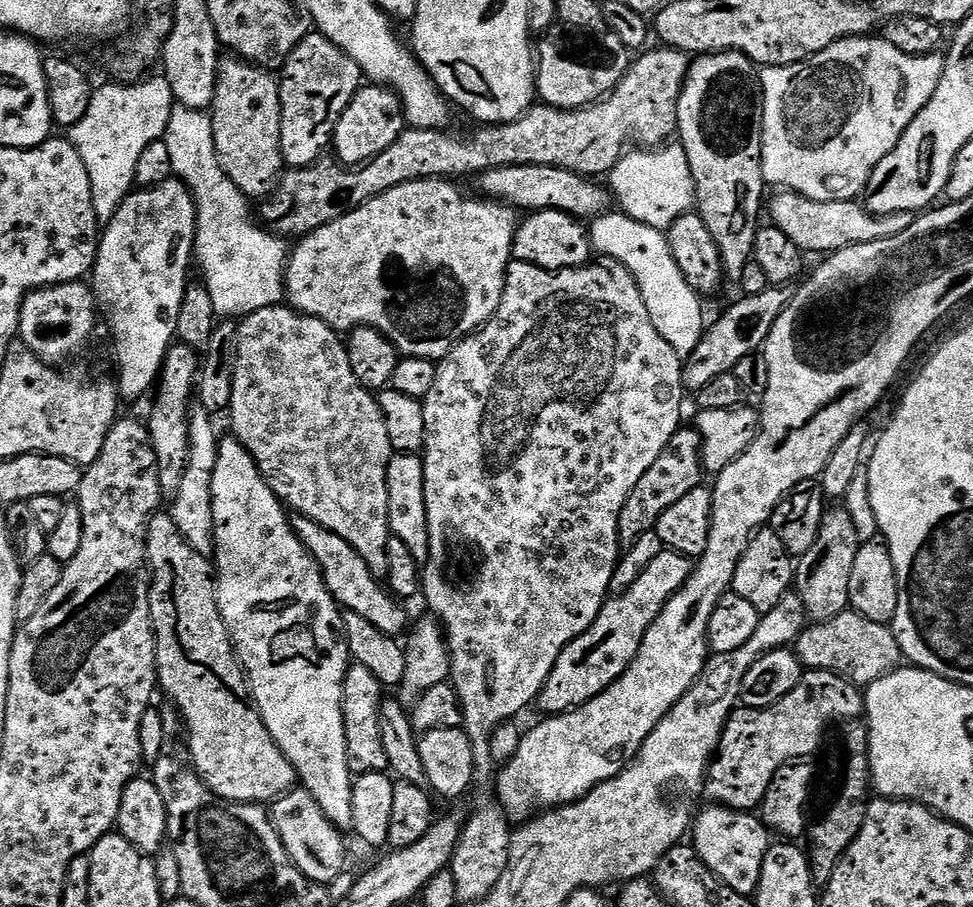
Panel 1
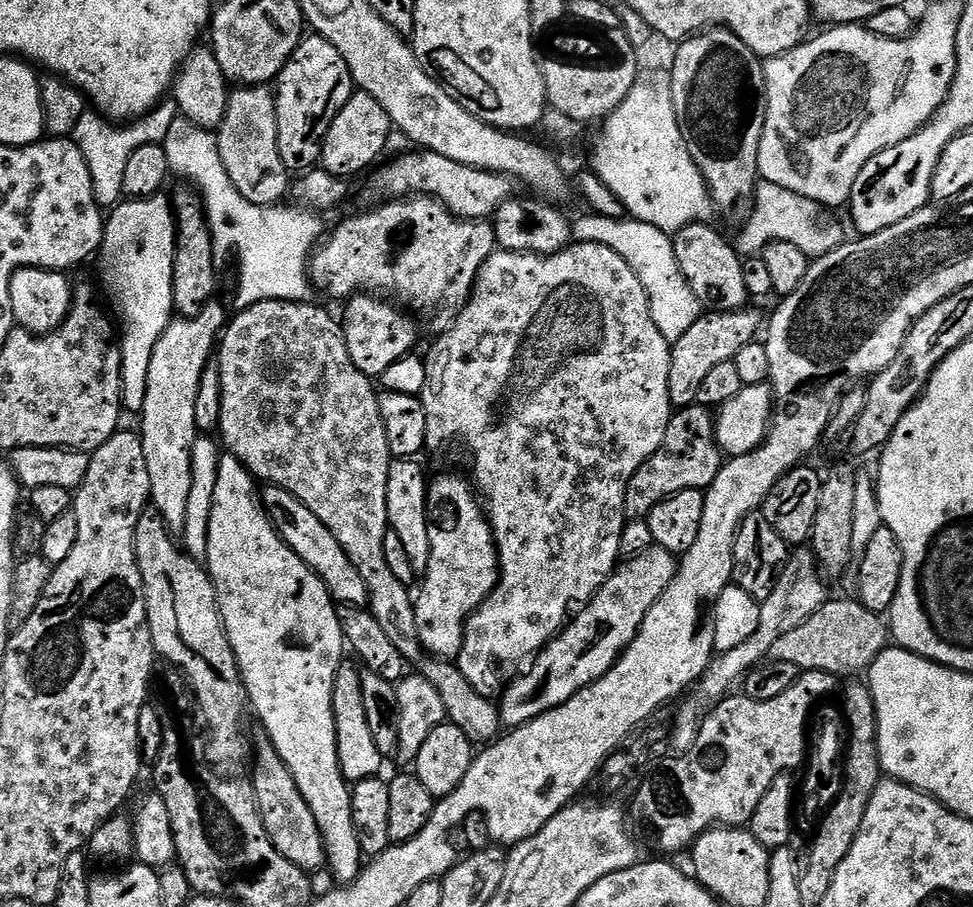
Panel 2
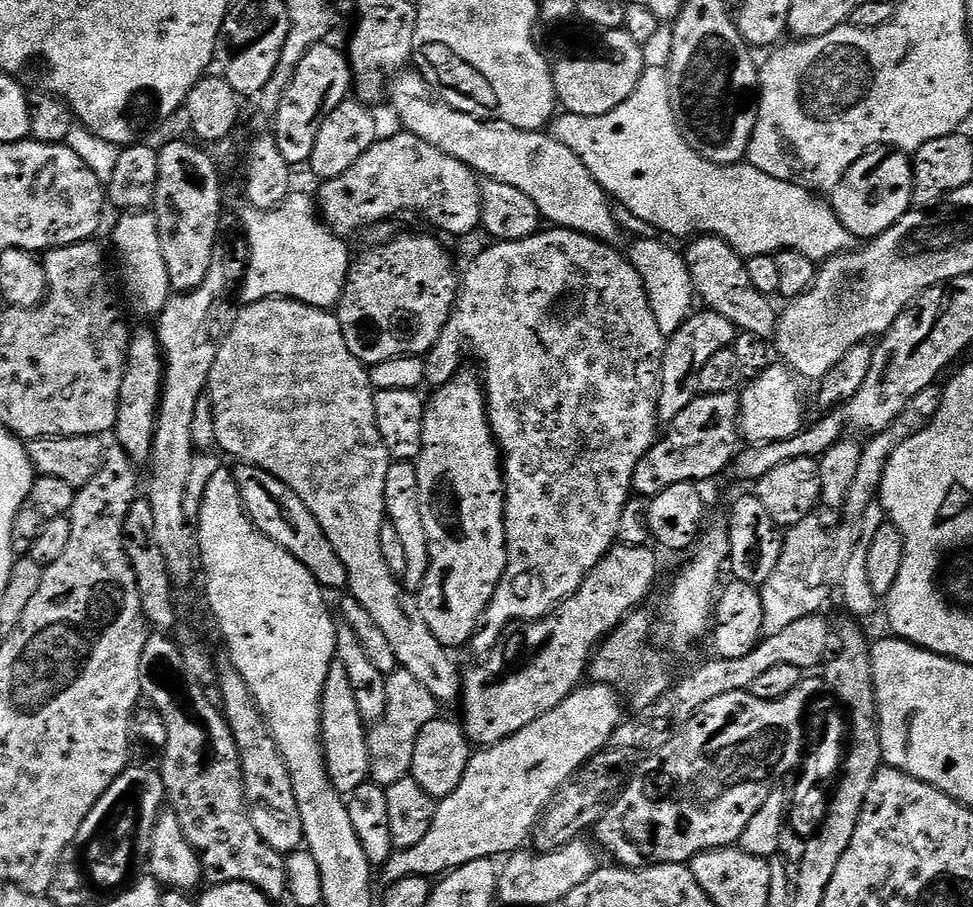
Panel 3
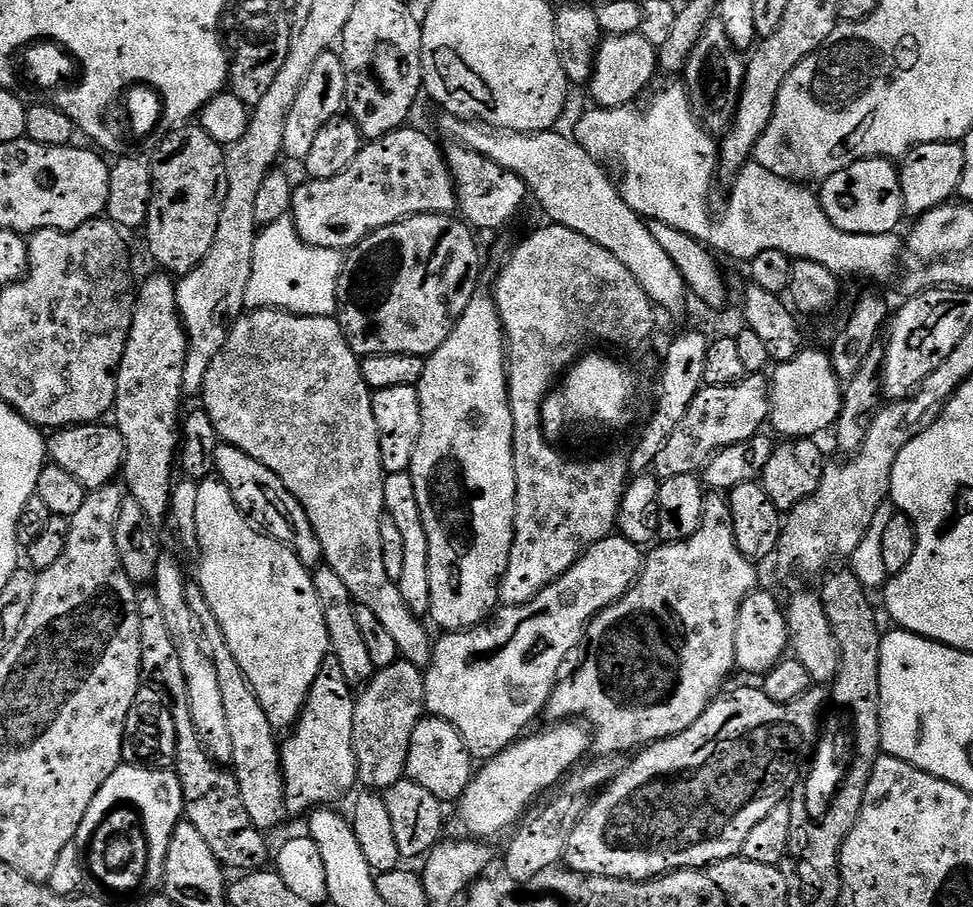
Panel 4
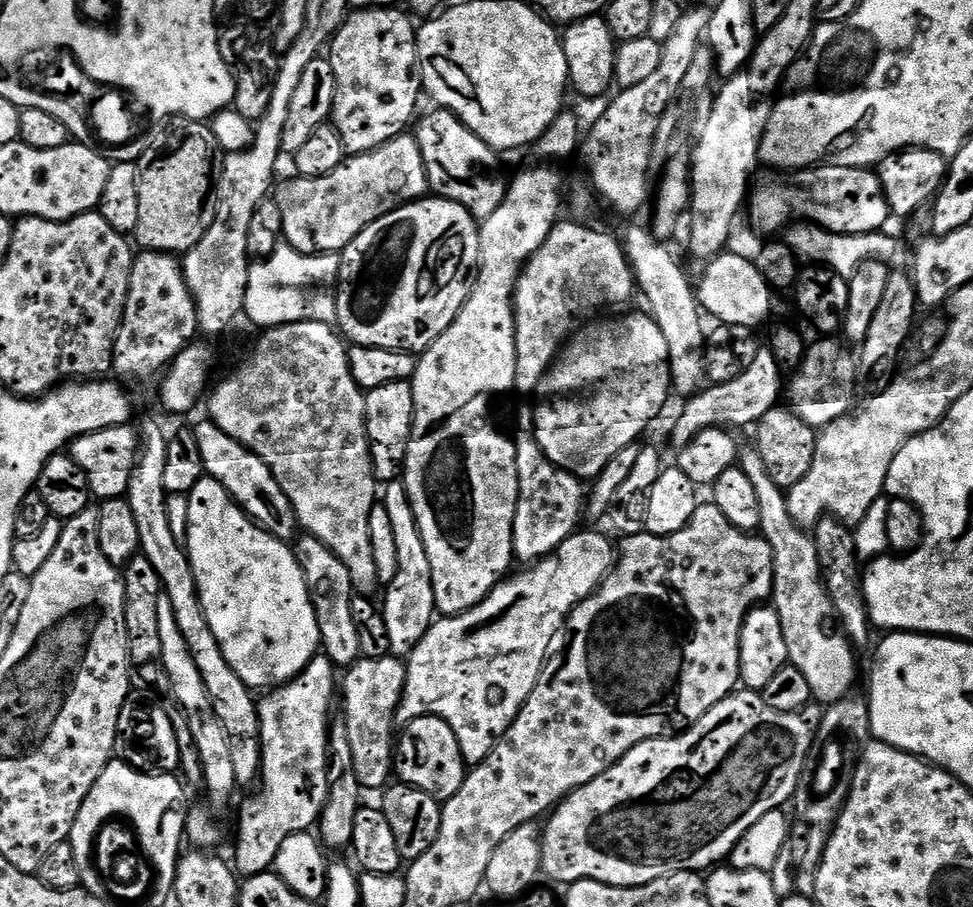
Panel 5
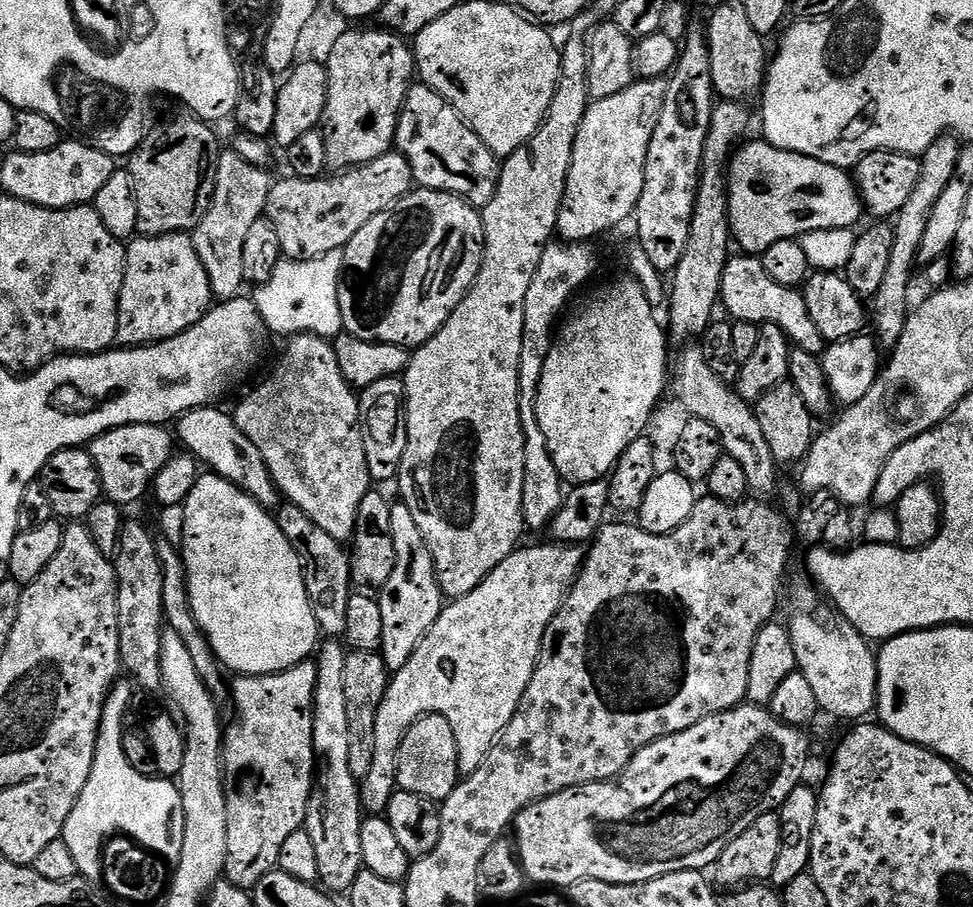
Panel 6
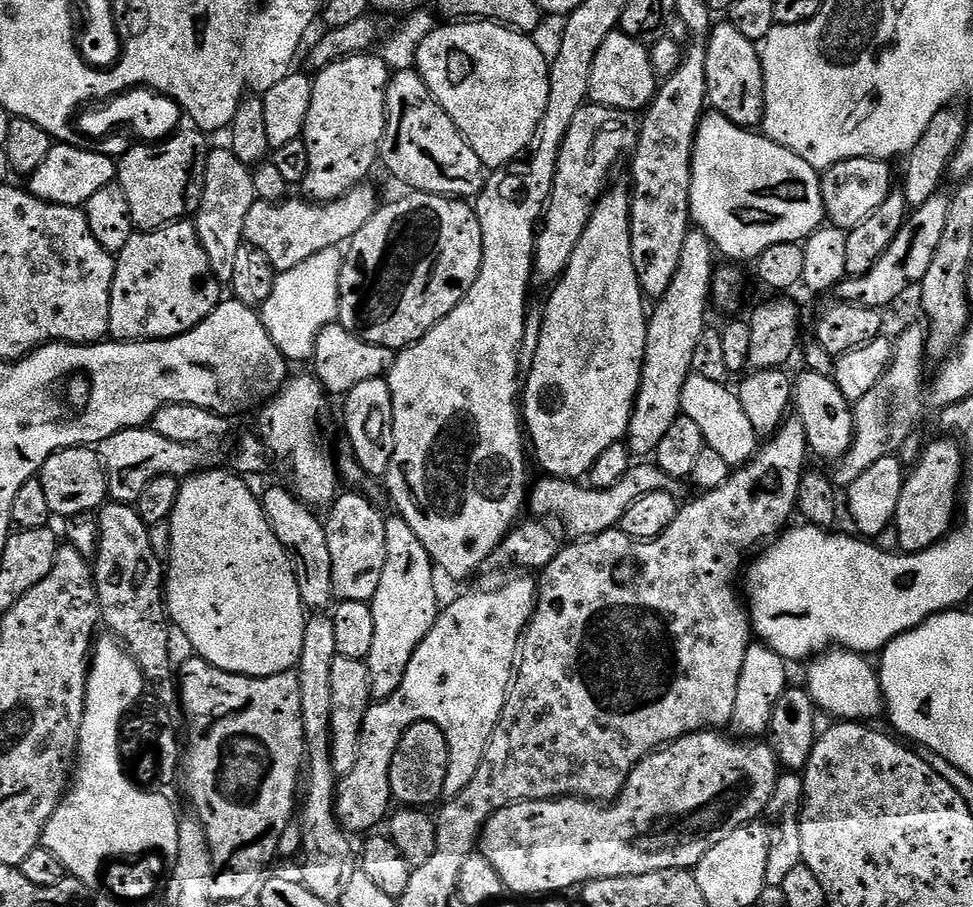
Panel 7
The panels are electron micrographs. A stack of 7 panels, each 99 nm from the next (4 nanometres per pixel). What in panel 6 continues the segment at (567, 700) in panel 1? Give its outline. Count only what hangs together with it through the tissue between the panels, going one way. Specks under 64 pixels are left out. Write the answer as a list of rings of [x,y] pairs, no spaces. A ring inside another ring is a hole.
[[[547,543],[541,548],[517,547],[505,560],[498,562],[498,566],[494,566],[494,570],[490,570],[487,578],[474,590],[470,590],[470,594],[457,596],[445,603],[440,610],[440,617],[434,622],[434,626],[430,626],[420,645],[414,650],[410,662],[406,662],[406,666],[402,666],[402,670],[395,672],[389,679],[388,689],[378,706],[377,722],[374,724],[373,765],[360,784],[360,803],[365,813],[387,813],[388,803],[398,791],[396,767],[402,738],[406,738],[410,726],[420,720],[421,716],[435,714],[444,716],[446,722],[450,722],[450,730],[454,730],[458,746],[461,777],[467,778],[478,770],[478,766],[482,766],[486,754],[492,749],[510,718],[514,718],[536,669],[546,630],[554,614],[562,606],[576,575],[584,567],[586,552],[583,547]]]

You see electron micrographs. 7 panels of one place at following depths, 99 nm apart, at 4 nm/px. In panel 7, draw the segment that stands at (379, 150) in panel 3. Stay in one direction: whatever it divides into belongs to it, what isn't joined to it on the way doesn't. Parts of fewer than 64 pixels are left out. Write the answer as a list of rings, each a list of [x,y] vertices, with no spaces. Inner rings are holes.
[[[365,182],[352,188],[337,200],[327,202],[313,202],[311,199],[292,200],[261,200],[250,210],[246,218],[244,236],[249,245],[267,253],[269,259],[277,269],[293,268],[306,258],[314,258],[324,248],[338,248],[347,245],[370,222],[376,212],[378,201],[371,183]]]

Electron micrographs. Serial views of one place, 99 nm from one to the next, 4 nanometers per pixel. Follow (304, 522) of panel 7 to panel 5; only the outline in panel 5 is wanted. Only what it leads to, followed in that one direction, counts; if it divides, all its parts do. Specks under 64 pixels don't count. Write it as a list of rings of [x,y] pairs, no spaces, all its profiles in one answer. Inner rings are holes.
[[[301,535],[295,541],[294,551],[302,566],[302,574],[306,578],[306,586],[314,606],[314,618],[318,618],[323,655],[328,656],[337,669],[347,670],[361,658],[358,646],[358,626],[354,626],[354,610],[352,609],[354,589],[350,570],[346,570],[346,566],[342,566],[337,556],[313,536]]]

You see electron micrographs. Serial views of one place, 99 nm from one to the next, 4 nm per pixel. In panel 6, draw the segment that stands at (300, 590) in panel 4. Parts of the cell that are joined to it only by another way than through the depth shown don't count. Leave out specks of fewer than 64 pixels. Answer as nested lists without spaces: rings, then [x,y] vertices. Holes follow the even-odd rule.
[[[201,474],[194,490],[190,490],[183,507],[185,510],[185,528],[182,555],[184,557],[184,569],[188,575],[190,606],[194,610],[194,618],[198,622],[198,626],[204,631],[204,637],[208,639],[214,650],[216,659],[229,673],[242,676],[273,676],[275,672],[284,672],[287,668],[293,668],[296,664],[301,664],[304,660],[309,659],[318,648],[318,641],[316,642],[318,629],[314,610],[310,606],[310,598],[306,594],[302,562],[298,558],[294,546],[290,546],[286,534],[282,534],[275,515],[269,509],[261,506],[253,496],[247,496],[241,488],[234,486],[226,478],[215,474]]]

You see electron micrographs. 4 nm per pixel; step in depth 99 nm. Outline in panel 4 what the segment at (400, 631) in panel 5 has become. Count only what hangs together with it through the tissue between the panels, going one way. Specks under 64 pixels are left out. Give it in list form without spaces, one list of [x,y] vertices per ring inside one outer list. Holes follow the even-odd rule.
[[[411,471],[390,472],[384,478],[384,511],[402,533],[402,578],[398,581],[402,602],[409,611],[423,617],[430,606],[430,542],[426,542],[426,526],[422,526],[422,510],[418,510],[418,494],[414,494],[414,478]]]

